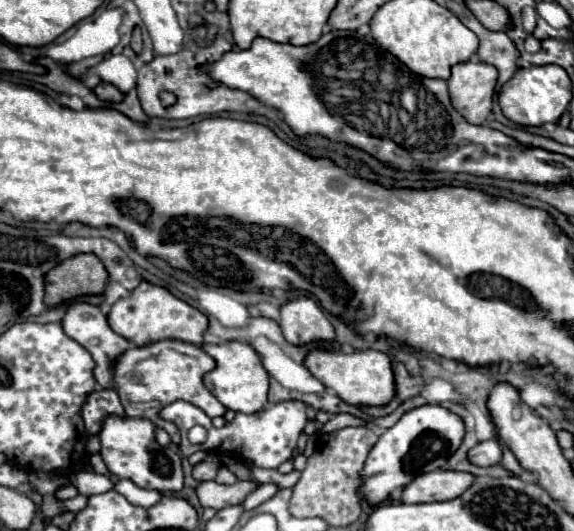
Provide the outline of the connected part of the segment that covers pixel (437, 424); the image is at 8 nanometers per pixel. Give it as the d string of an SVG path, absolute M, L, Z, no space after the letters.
M423 405L407 411L391 429L387 429L363 467L363 497L371 505L387 501L395 491L403 489L403 483L411 483L415 475L435 471L447 463L451 451L457 451L465 437L465 423L453 411L439 405Z

